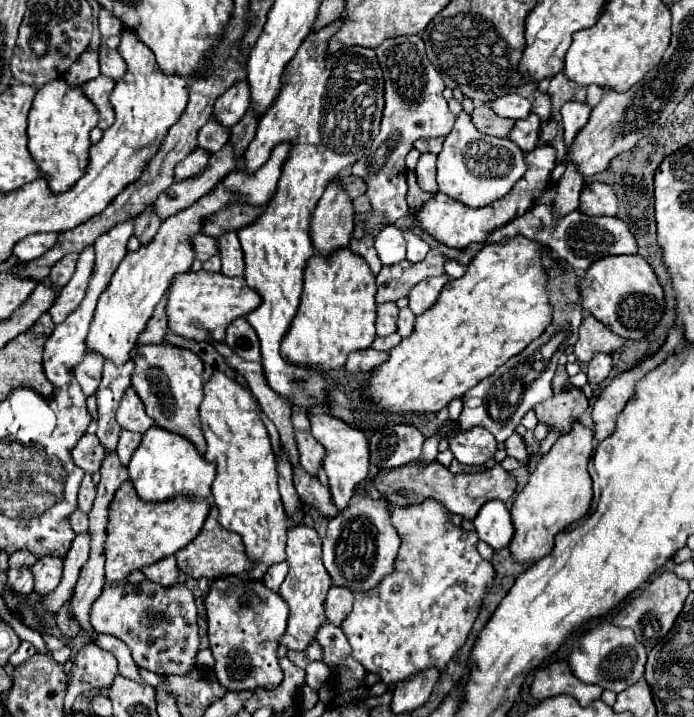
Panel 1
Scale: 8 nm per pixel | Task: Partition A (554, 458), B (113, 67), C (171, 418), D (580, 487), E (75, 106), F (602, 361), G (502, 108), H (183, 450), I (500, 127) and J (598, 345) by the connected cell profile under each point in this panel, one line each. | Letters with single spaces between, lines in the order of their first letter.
A D
B
C
E
F
G
H
I
J

